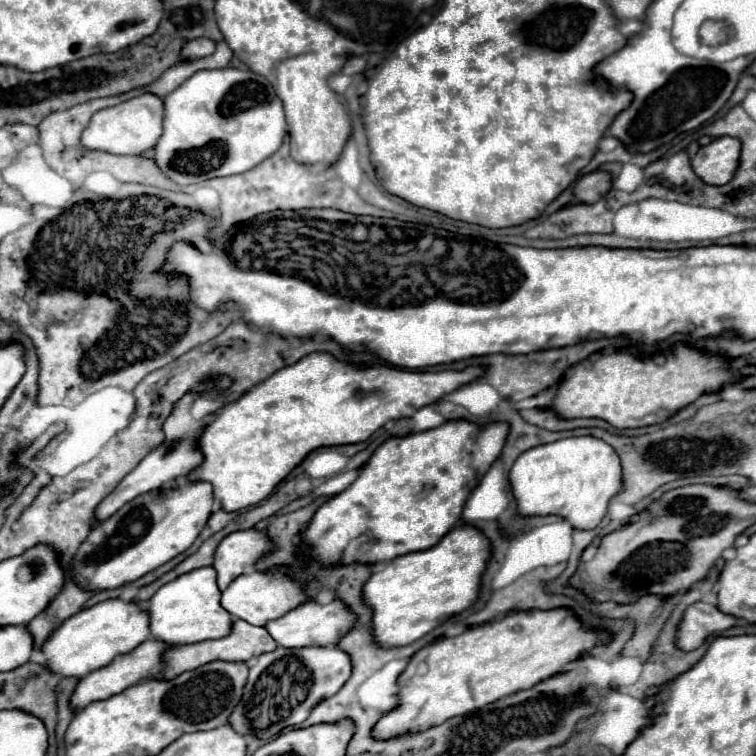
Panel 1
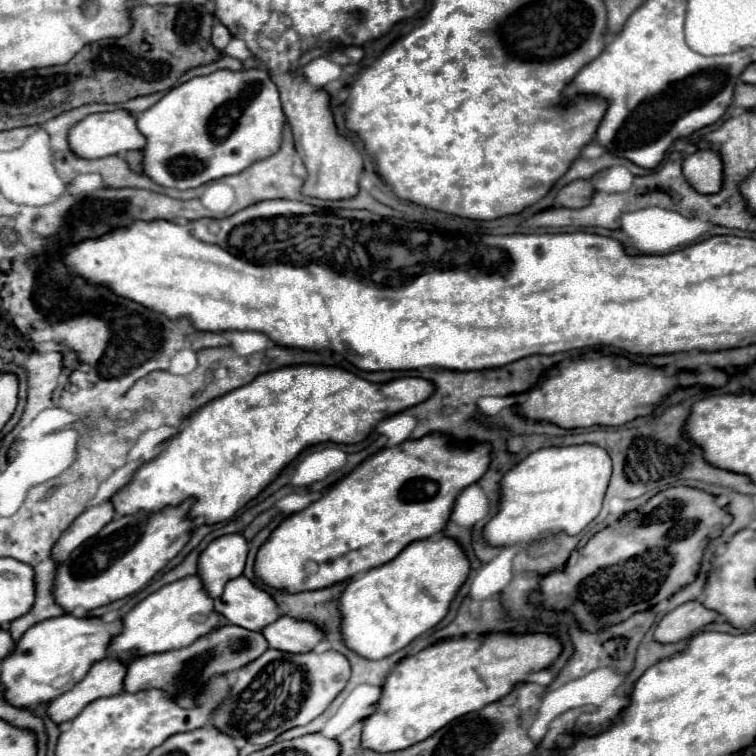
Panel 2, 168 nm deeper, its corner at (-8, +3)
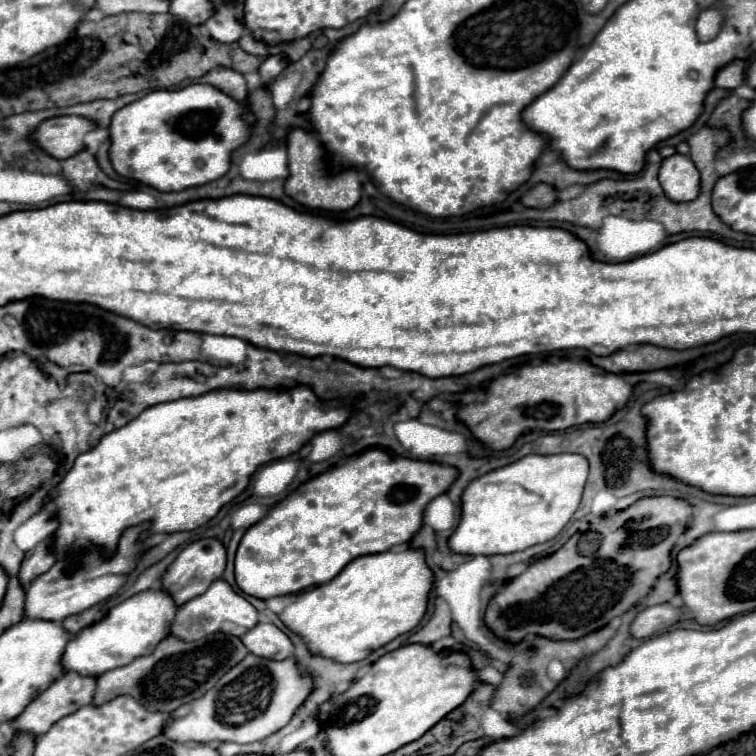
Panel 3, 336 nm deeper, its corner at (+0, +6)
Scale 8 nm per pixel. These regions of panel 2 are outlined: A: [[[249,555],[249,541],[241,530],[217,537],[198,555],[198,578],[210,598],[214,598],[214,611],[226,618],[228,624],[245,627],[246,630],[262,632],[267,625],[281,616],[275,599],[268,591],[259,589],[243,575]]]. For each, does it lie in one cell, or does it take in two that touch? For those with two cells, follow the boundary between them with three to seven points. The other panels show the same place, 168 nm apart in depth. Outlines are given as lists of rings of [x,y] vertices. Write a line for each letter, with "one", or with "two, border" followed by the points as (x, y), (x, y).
A: two, border (242, 574), (231, 578), (224, 585), (221, 593), (214, 598)

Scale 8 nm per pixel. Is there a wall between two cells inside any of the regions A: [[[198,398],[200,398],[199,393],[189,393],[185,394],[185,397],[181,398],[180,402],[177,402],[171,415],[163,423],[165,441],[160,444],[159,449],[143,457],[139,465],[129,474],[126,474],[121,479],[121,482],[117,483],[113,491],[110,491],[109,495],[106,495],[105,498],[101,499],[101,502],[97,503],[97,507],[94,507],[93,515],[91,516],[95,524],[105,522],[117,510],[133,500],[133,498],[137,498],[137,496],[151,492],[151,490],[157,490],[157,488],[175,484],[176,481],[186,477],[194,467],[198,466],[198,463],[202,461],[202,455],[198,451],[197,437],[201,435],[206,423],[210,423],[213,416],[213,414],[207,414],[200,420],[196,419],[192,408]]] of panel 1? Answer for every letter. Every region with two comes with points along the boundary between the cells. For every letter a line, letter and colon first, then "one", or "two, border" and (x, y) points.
A: one

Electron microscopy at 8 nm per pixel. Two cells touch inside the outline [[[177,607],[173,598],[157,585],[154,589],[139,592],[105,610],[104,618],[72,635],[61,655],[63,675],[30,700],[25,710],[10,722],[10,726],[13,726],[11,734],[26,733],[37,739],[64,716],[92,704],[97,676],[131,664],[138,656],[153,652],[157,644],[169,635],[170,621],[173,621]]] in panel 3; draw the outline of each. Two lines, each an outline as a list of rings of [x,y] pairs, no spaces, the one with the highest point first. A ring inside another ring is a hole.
[[[157,585],[154,589],[139,592],[105,610],[104,618],[85,626],[72,635],[61,655],[64,672],[77,672],[81,676],[97,676],[120,666],[131,664],[138,656],[145,656],[169,635],[170,621],[178,604]]]
[[[72,671],[64,672],[49,688],[46,688],[39,696],[30,700],[25,710],[10,722],[10,726],[13,726],[10,731],[11,734],[26,733],[30,734],[33,739],[43,736],[55,722],[58,722],[64,716],[77,712],[82,706],[92,704],[96,685],[97,680],[94,676],[81,676],[81,674]]]

